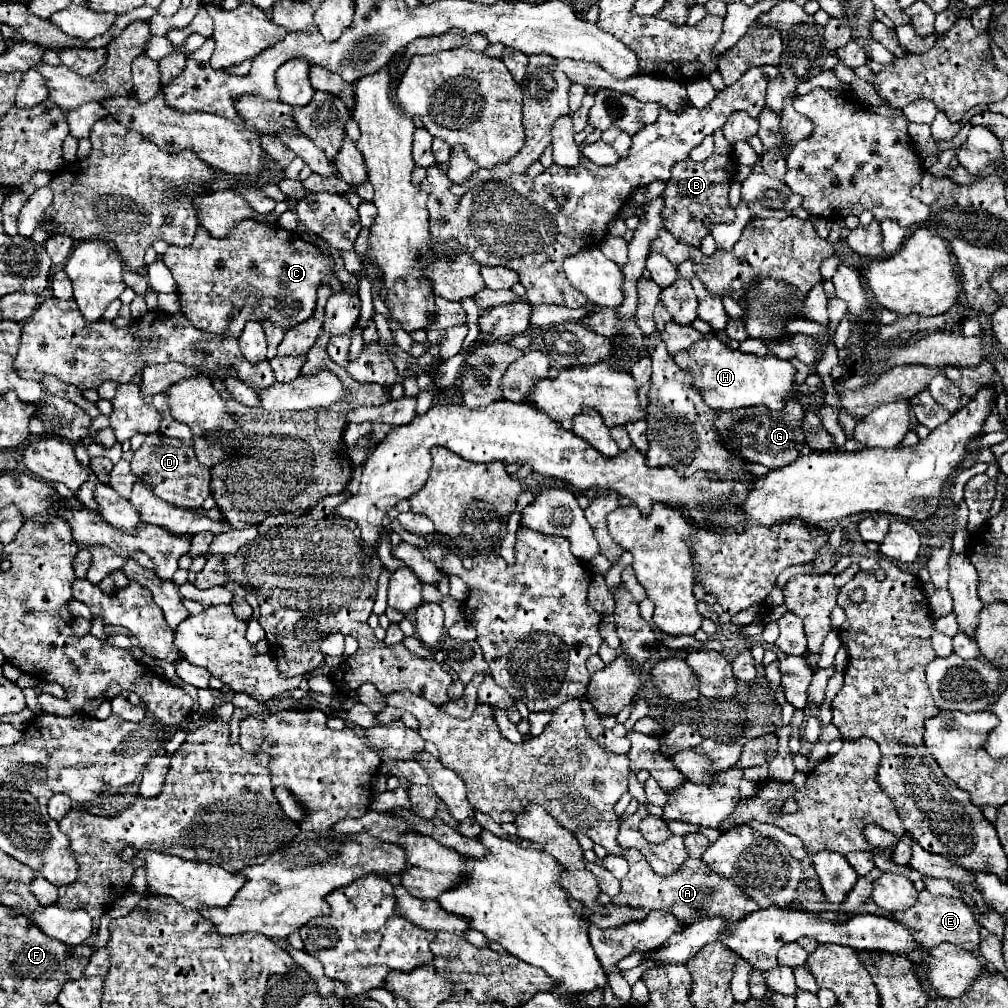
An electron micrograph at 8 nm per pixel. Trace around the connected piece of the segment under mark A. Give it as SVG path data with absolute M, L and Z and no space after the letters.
M697 832L697 834L685 836L685 846L689 846L689 858L685 860L685 866L681 866L681 870L677 870L677 874L671 874L671 876L655 874L639 850L629 850L629 854L625 854L625 860L629 862L629 872L621 880L621 892L613 898L613 902L643 908L645 912L659 908L675 914L685 924L693 924L699 918L715 916L715 914L725 918L727 922L737 922L741 920L741 916L747 916L759 910L757 904L739 890L739 886L733 886L733 882L713 874L713 870L705 866L701 856L707 850L709 842L703 834Z

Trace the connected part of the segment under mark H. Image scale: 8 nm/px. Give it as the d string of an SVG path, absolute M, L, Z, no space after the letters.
M715 336L703 338L689 350L689 354L673 354L679 368L689 370L701 398L713 410L735 410L747 406L767 406L769 410L781 412L789 398L795 398L795 374L797 370L789 360L781 360L773 354L755 356L727 348Z

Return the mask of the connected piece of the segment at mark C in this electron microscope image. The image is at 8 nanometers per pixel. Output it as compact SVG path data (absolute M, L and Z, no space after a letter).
M241 222L233 234L225 240L215 240L203 226L197 228L195 238L189 246L167 246L163 254L163 262L171 270L177 282L177 296L181 302L181 312L185 318L199 330L225 334L237 338L249 320L269 318L281 328L289 330L295 324L307 320L315 310L315 290L321 282L327 282L333 290L341 286L341 282L331 272L331 262L323 256L319 248L301 240L297 232L283 230L277 224L261 224L261 222Z

